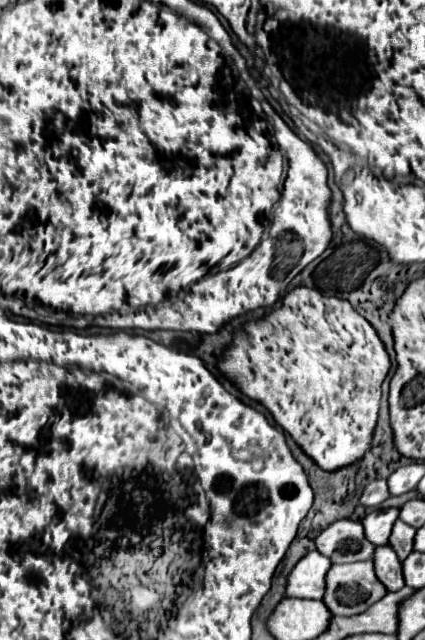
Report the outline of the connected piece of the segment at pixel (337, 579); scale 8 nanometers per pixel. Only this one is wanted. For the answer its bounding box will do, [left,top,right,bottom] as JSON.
[324,560,386,616]

